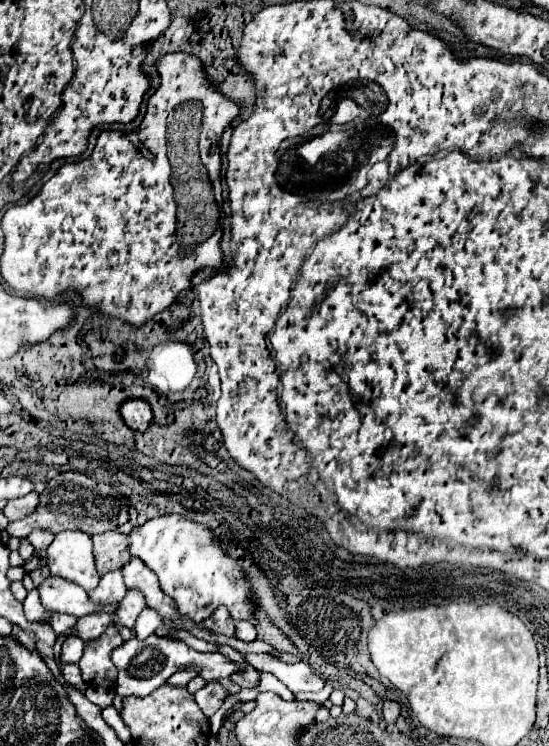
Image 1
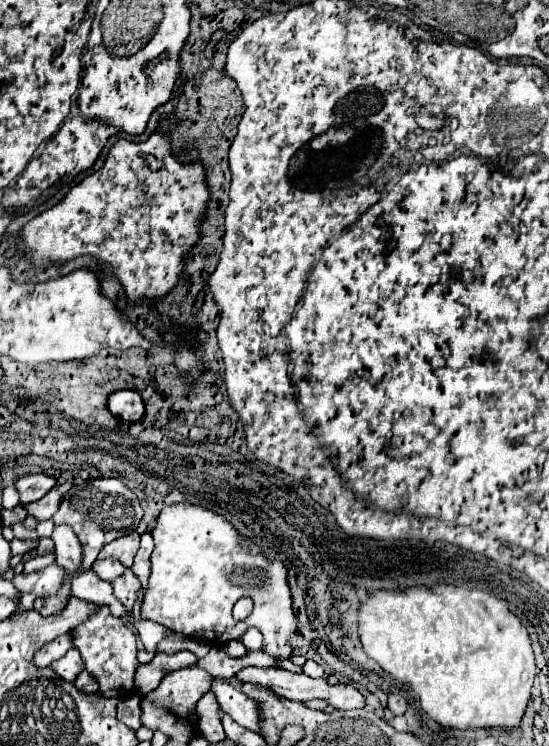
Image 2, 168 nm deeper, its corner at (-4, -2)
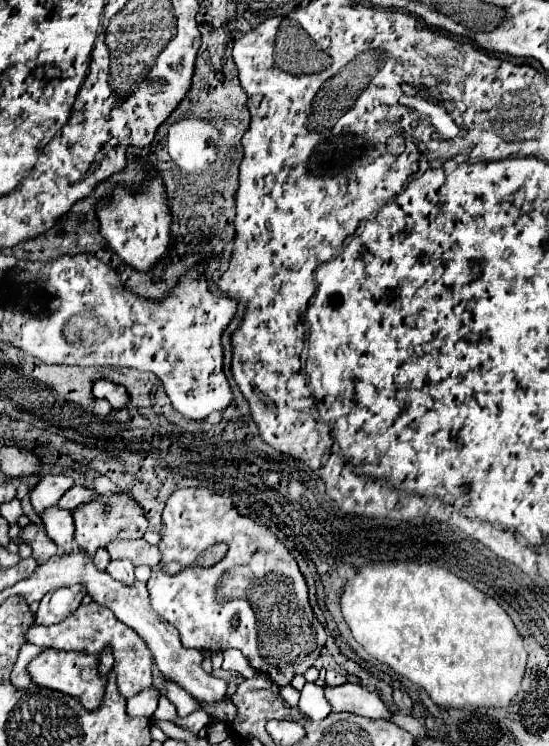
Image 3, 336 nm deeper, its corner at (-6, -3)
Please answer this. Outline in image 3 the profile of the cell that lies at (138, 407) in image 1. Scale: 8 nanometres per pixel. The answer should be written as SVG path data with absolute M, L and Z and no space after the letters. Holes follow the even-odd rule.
M99 379L93 383L93 395L95 399L107 399L113 409L121 409L125 403L129 403L129 395L125 387L107 379Z

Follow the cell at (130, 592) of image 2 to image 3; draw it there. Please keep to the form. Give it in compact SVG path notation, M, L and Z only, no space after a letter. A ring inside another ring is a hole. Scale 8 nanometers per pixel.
M129 559L111 561L111 563L105 567L105 571L107 571L113 579L117 579L117 581L121 581L121 583L125 583L125 585L131 585L131 583L135 581L133 563L129 563Z

